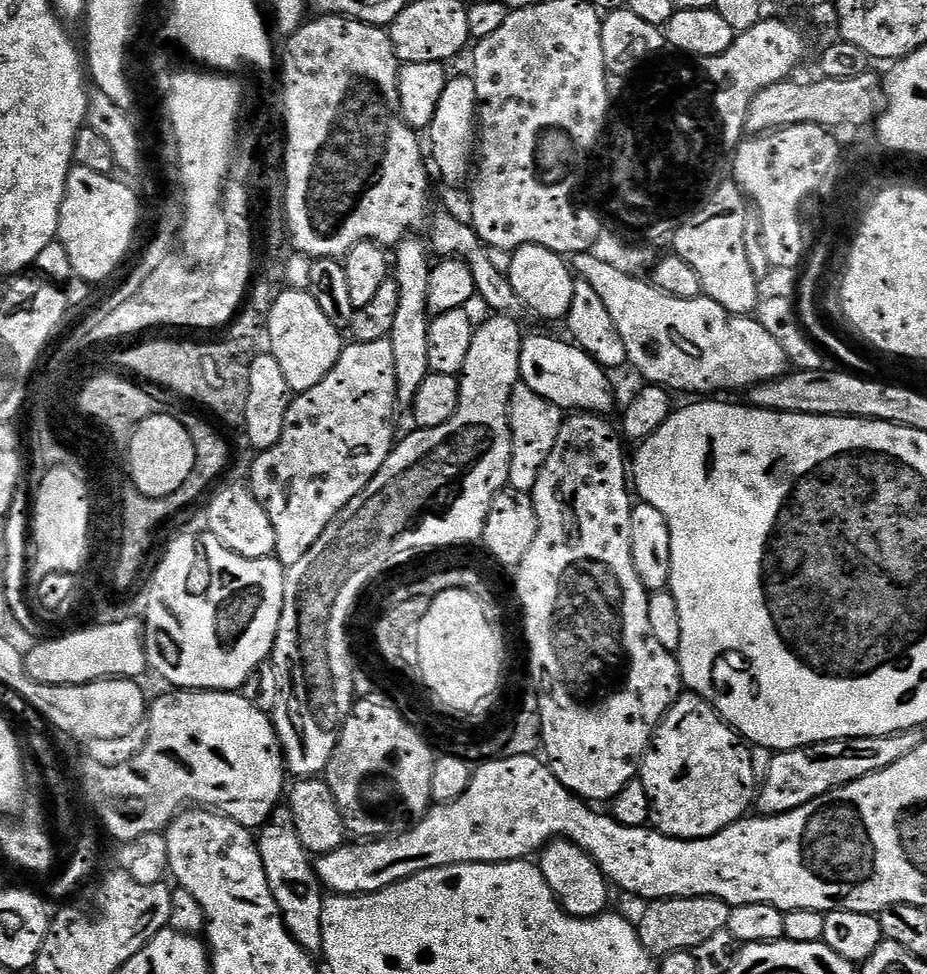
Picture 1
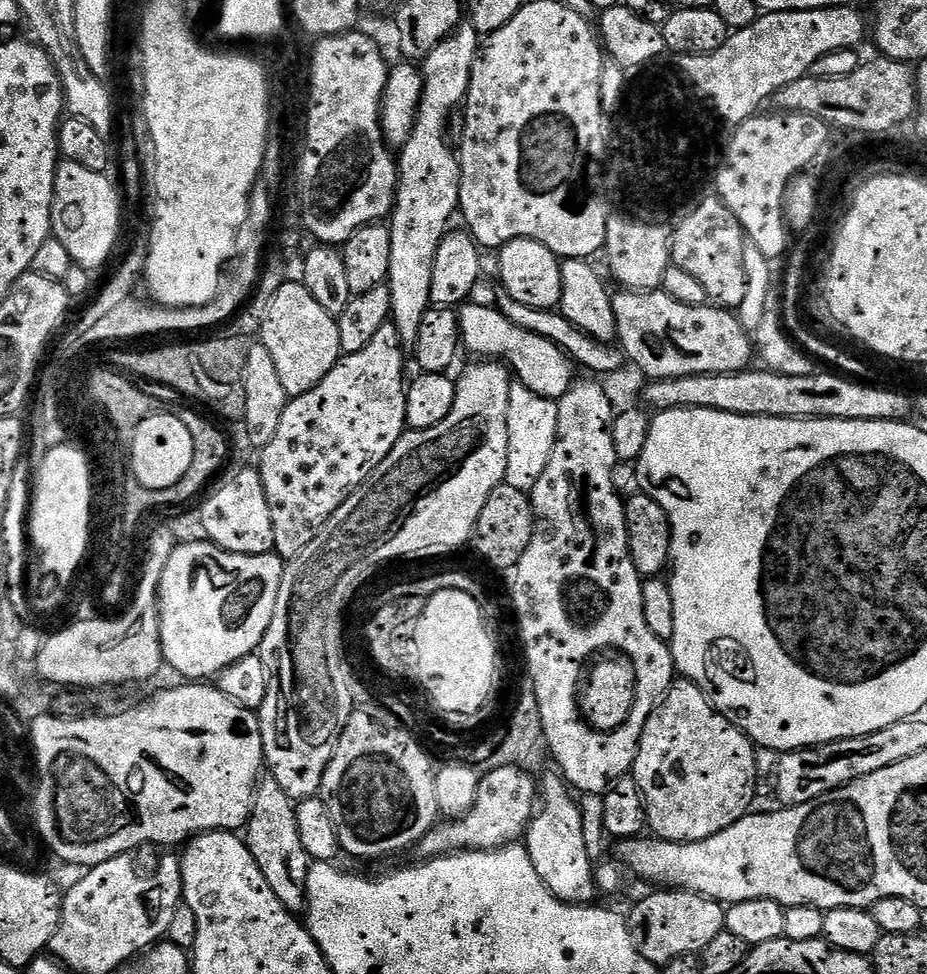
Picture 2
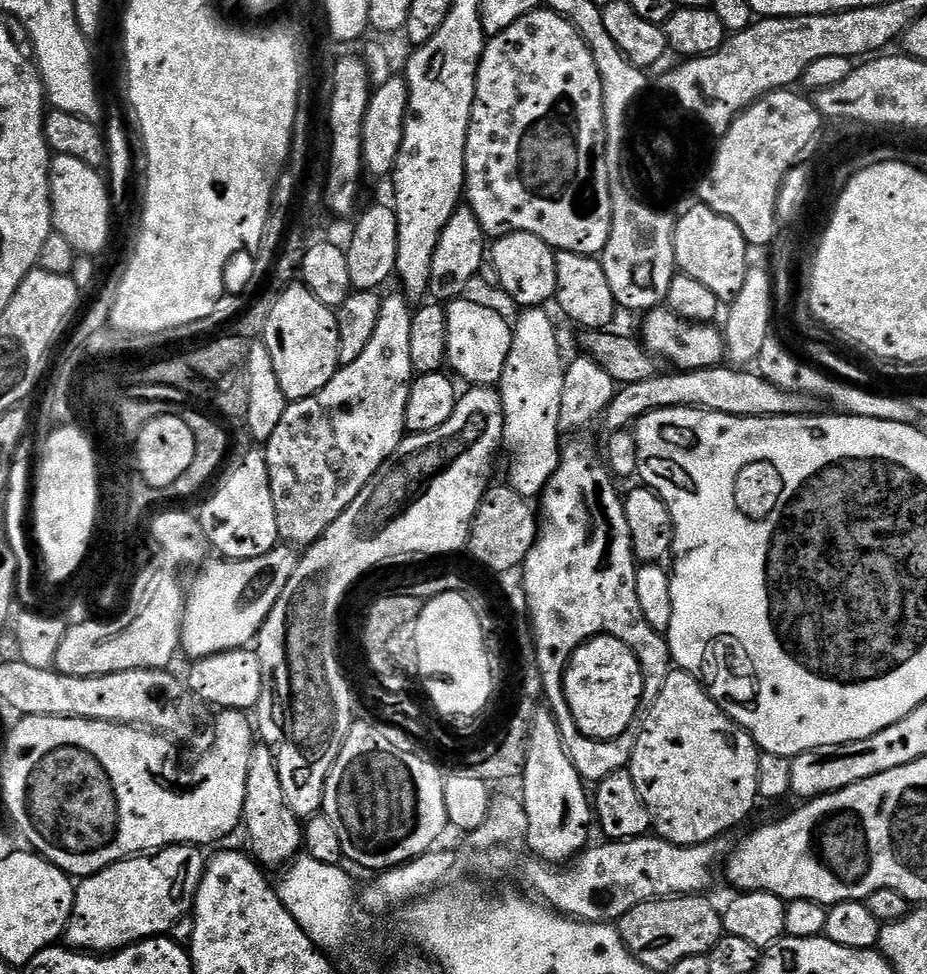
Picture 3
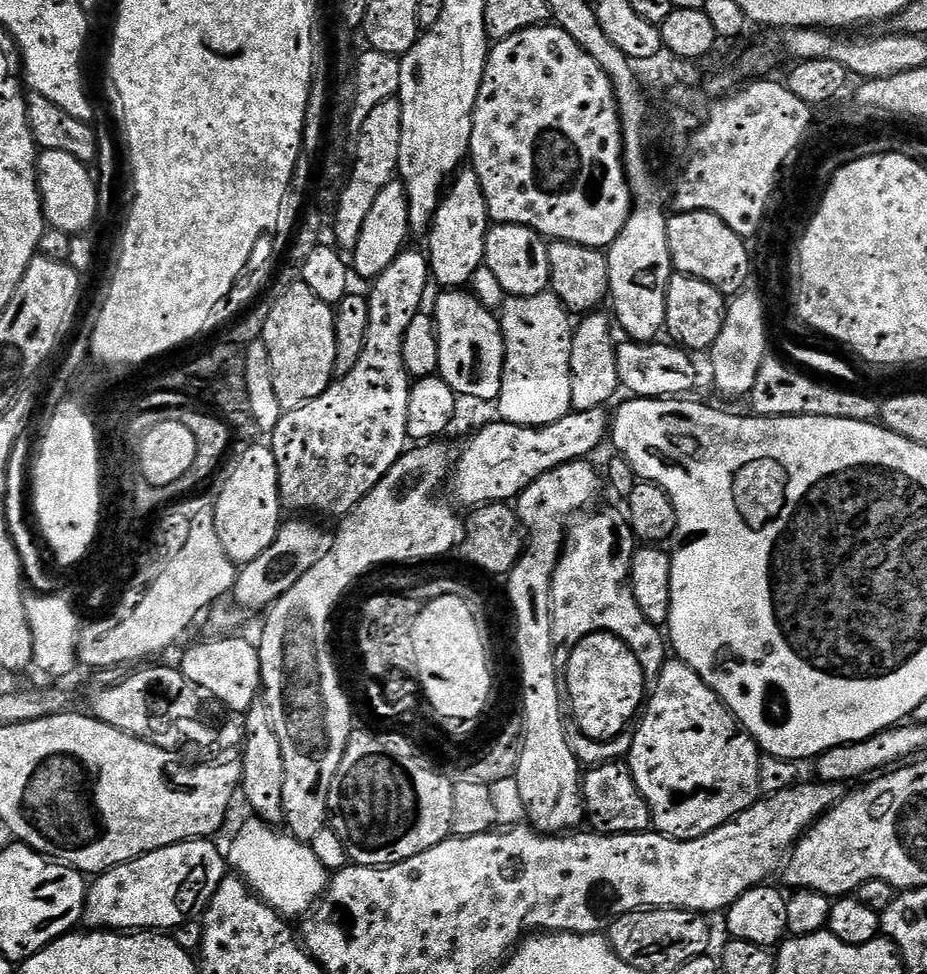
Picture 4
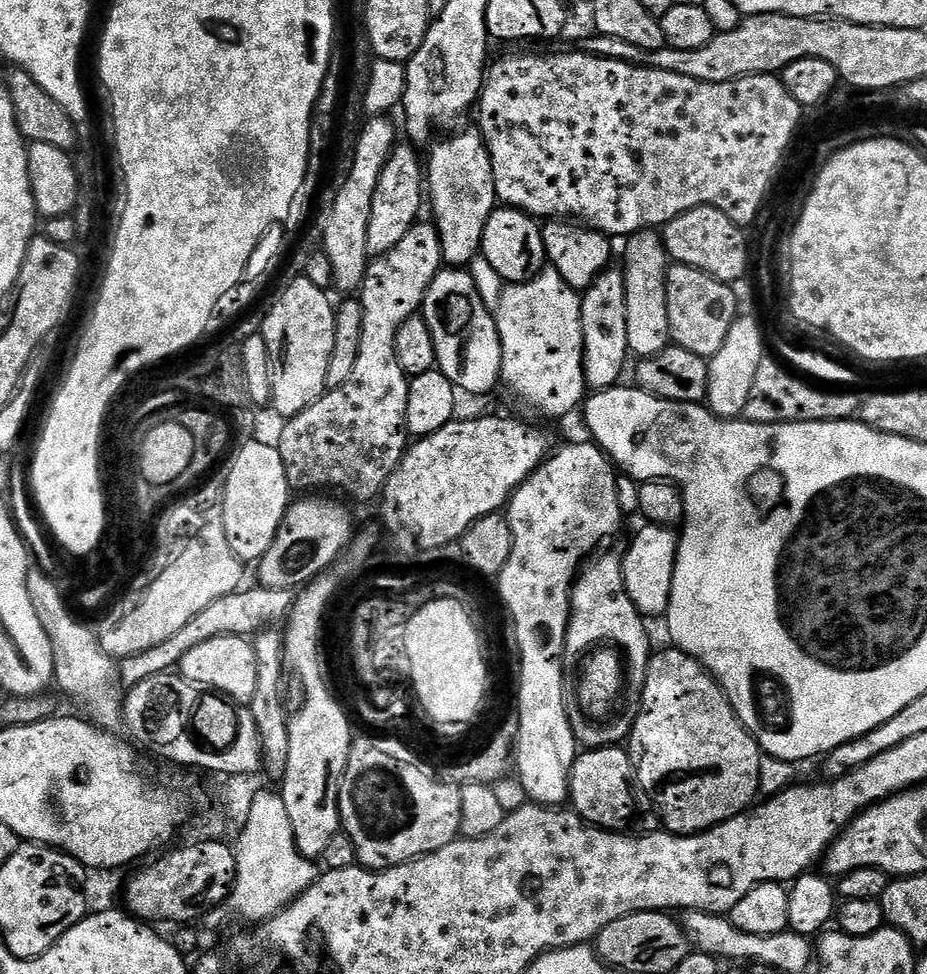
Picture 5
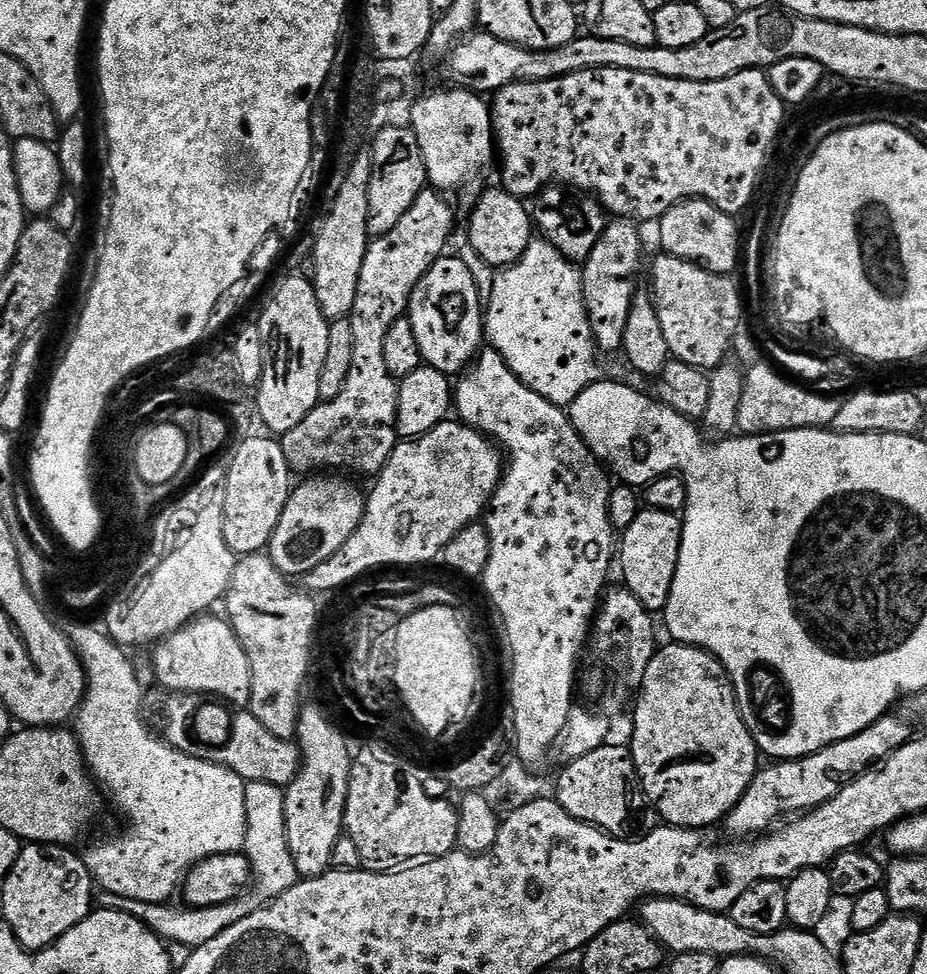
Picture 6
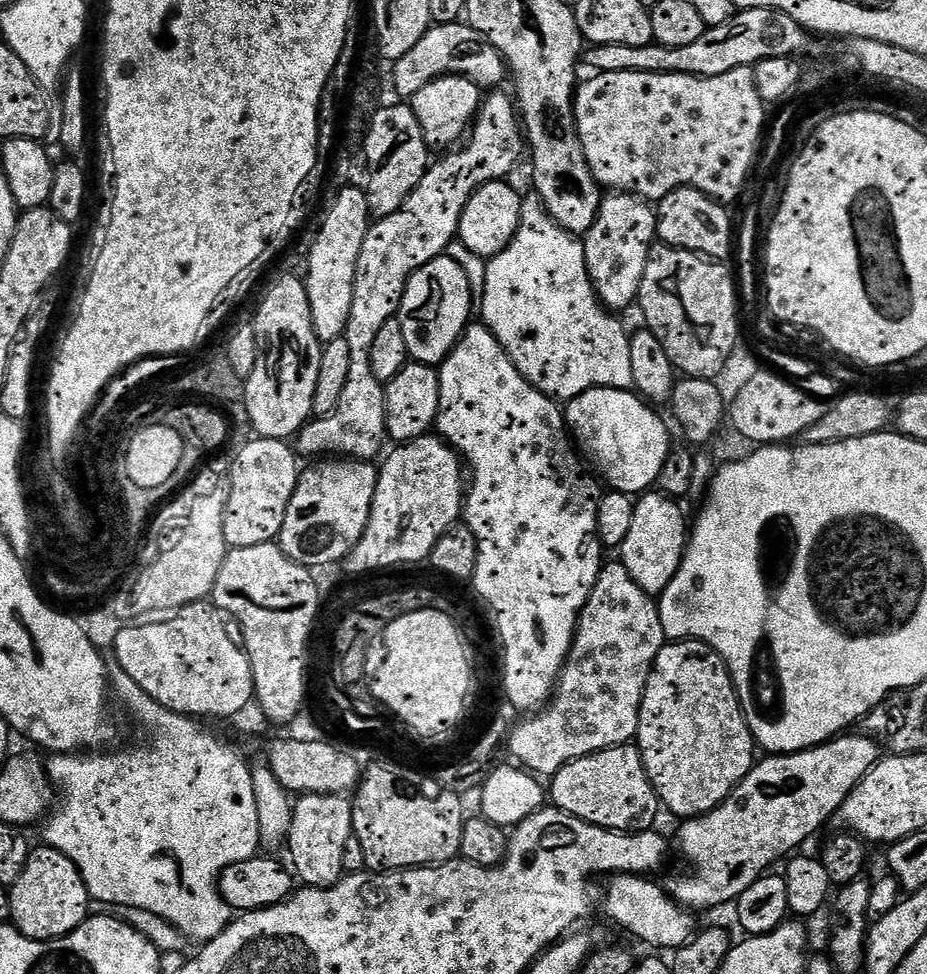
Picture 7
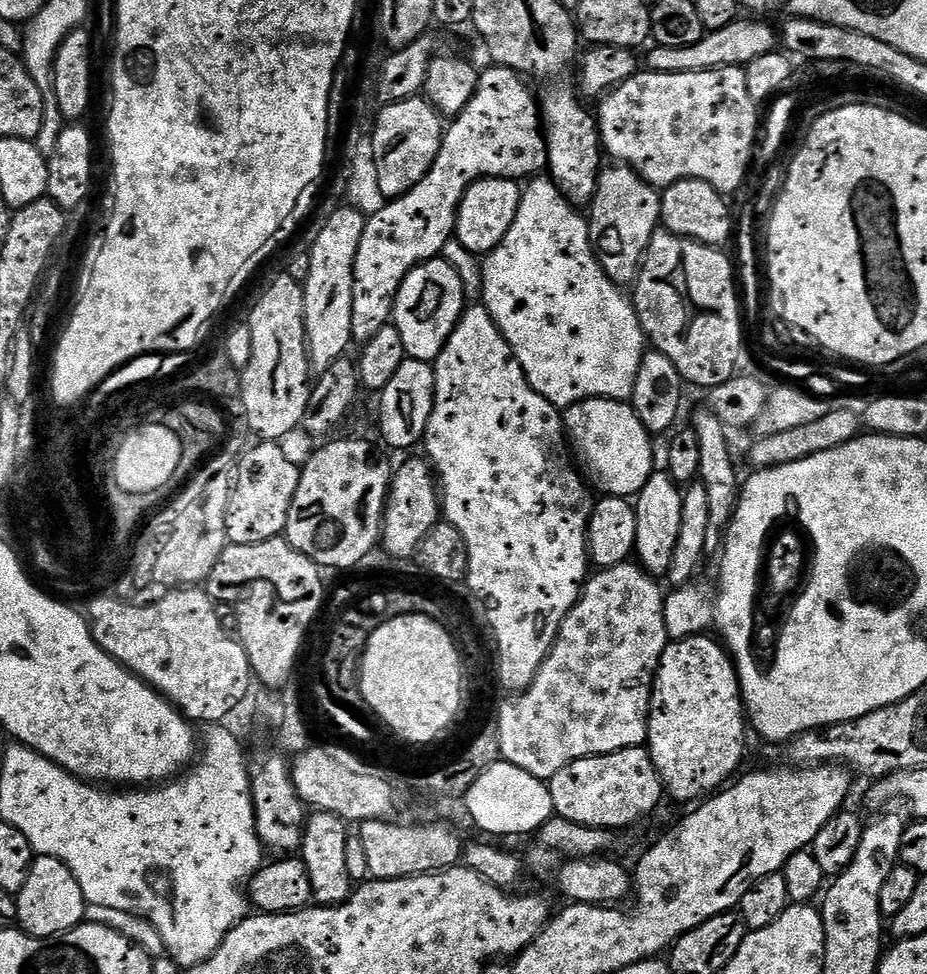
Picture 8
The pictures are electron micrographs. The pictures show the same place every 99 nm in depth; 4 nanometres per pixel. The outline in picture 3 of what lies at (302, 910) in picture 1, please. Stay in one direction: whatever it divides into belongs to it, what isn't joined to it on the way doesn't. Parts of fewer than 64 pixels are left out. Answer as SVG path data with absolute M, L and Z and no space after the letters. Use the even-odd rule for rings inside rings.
M263 742L257 743L252 750L250 774L246 774L246 802L242 824L245 829L248 827L248 840L253 848L251 851L261 865L269 869L283 869L301 855L304 848L304 824L301 817L290 810L286 794L282 794L282 778L278 776L276 759Z

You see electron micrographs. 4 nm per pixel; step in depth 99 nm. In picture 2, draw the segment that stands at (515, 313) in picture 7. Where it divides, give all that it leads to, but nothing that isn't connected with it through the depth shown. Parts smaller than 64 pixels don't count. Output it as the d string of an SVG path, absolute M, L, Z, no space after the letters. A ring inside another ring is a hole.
M513 382L510 386L510 406L506 410L506 430L508 457L504 483L514 486L514 490L531 493L554 454L554 442L558 434L557 401L547 400L545 396L534 394L534 390L525 384Z

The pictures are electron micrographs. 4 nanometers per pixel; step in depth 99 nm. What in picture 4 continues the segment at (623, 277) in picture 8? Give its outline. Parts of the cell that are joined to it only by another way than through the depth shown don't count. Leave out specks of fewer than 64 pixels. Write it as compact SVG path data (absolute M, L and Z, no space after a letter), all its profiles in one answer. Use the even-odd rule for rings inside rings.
M603 311L587 313L584 320L575 325L572 332L572 346L570 348L570 394L572 406L577 412L599 408L607 405L608 399L615 392L621 391L618 378L618 358L616 357L617 341L612 340L611 332L614 324L611 319L603 316Z

